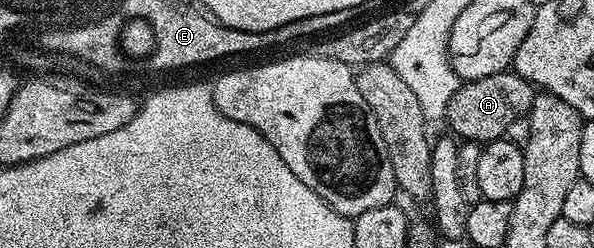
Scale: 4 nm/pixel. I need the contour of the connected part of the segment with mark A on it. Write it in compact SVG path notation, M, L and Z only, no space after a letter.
M511 69L464 82L457 93L453 93L453 101L449 101L446 126L451 126L460 140L486 145L506 136L509 121L530 112L536 94L532 83L525 81Z

